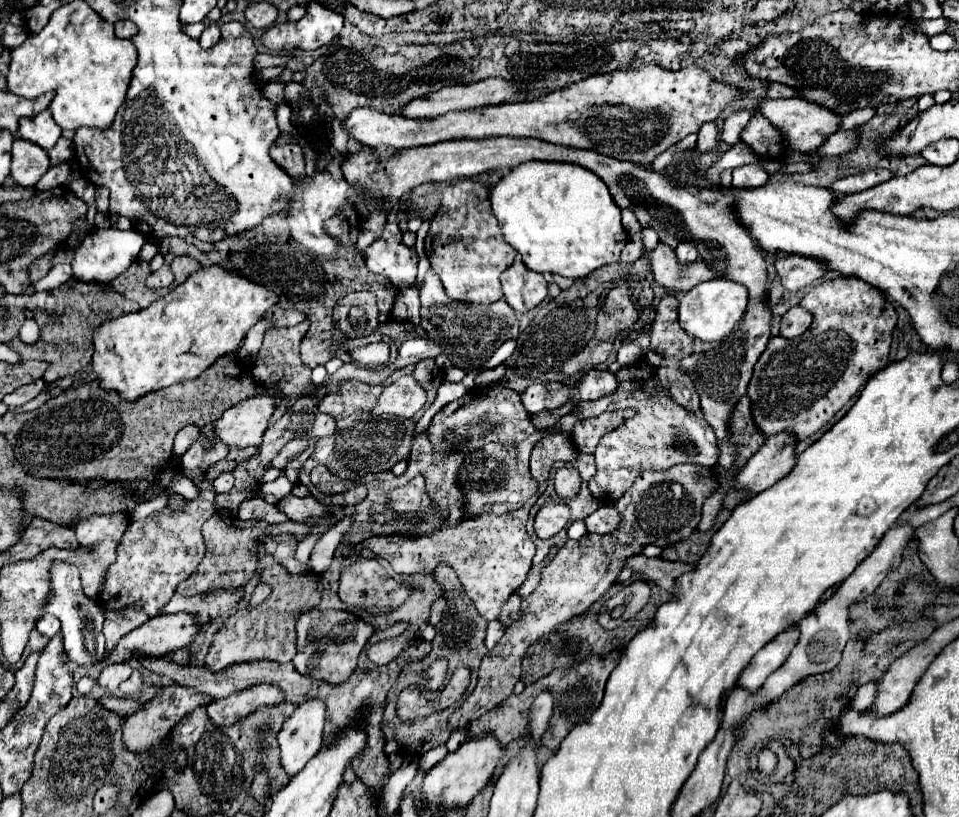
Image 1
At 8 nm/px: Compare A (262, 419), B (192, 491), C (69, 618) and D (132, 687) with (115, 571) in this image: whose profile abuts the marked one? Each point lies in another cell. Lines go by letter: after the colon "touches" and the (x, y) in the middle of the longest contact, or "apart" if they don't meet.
A: touches (222, 444)
B: touches (192, 483)
C: touches (99, 605)
D: apart

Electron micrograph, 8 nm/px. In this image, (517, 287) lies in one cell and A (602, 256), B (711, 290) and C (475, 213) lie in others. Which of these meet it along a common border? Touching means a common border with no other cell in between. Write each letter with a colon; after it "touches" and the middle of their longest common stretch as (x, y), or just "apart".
A: touches (528, 267)
B: apart
C: touches (500, 276)

